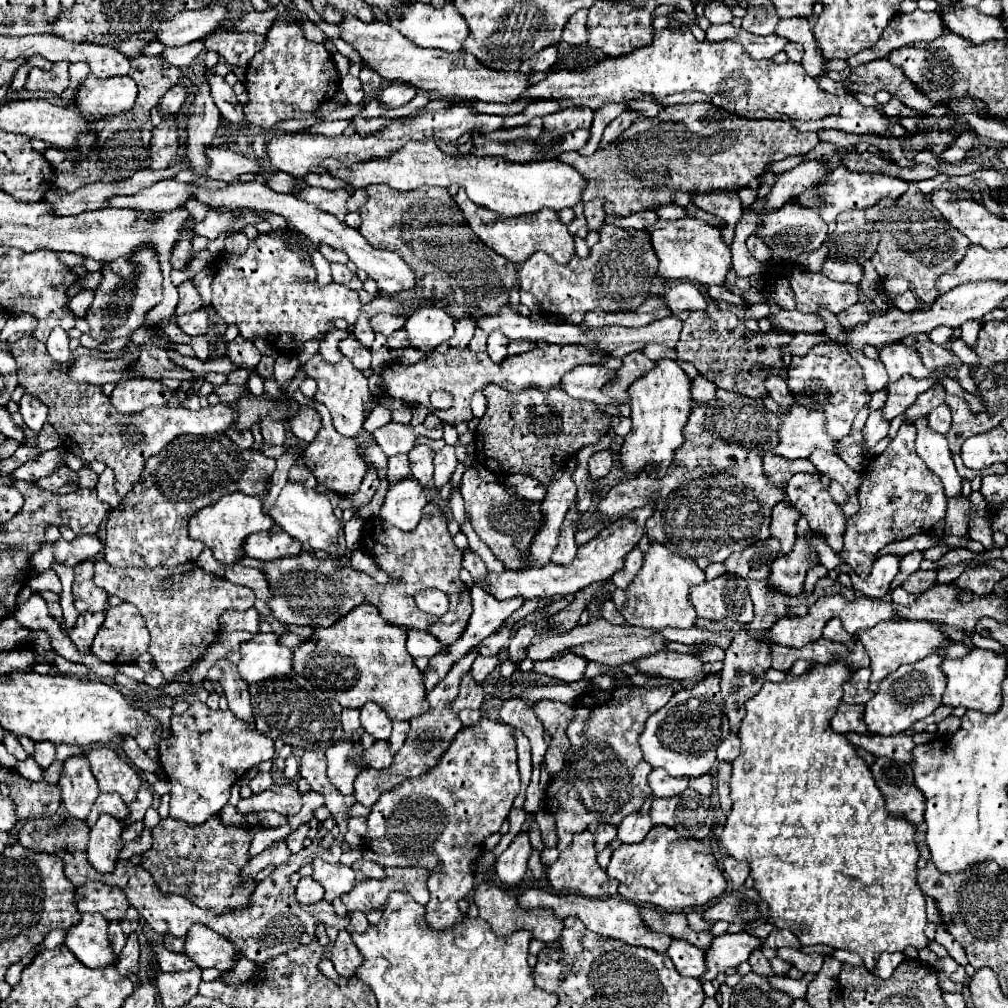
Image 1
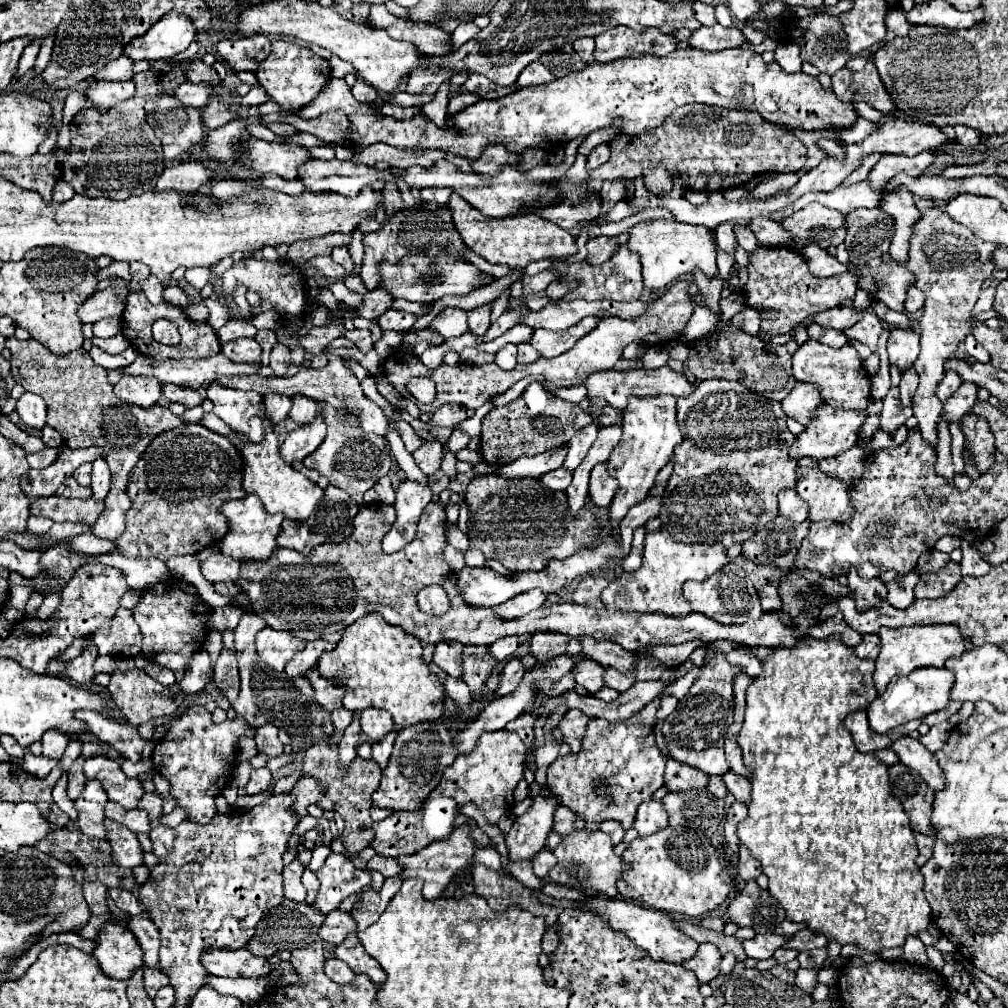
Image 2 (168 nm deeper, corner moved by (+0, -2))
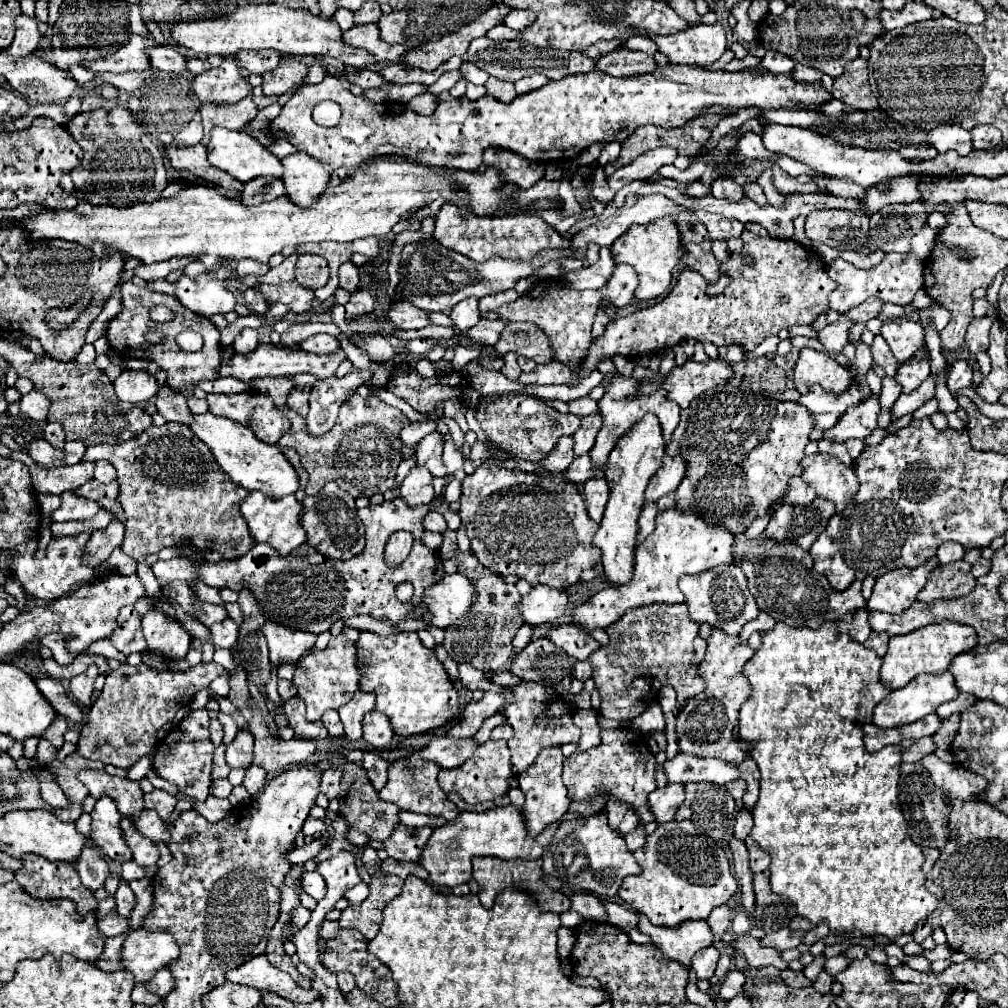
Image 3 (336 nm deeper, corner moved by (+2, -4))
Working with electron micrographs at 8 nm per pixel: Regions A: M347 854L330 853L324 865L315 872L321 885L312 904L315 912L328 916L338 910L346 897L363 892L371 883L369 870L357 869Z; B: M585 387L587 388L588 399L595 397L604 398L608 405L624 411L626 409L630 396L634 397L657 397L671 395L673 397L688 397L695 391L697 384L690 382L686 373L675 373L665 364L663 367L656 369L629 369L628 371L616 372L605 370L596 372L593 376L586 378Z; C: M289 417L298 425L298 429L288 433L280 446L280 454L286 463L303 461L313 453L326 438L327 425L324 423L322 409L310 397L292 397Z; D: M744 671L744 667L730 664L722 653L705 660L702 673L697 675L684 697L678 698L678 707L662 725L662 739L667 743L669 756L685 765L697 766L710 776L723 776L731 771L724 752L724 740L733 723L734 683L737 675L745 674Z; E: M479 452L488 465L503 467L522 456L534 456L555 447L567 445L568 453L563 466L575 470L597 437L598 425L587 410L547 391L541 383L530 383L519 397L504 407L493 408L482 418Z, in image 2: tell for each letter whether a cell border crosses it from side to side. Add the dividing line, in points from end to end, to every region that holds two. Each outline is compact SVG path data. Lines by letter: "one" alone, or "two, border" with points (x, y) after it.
A: one
B: one
C: two, border (317, 406), (313, 420), (308, 424), (298, 426)
D: one
E: two, border (592, 422), (582, 426), (567, 441), (567, 444)

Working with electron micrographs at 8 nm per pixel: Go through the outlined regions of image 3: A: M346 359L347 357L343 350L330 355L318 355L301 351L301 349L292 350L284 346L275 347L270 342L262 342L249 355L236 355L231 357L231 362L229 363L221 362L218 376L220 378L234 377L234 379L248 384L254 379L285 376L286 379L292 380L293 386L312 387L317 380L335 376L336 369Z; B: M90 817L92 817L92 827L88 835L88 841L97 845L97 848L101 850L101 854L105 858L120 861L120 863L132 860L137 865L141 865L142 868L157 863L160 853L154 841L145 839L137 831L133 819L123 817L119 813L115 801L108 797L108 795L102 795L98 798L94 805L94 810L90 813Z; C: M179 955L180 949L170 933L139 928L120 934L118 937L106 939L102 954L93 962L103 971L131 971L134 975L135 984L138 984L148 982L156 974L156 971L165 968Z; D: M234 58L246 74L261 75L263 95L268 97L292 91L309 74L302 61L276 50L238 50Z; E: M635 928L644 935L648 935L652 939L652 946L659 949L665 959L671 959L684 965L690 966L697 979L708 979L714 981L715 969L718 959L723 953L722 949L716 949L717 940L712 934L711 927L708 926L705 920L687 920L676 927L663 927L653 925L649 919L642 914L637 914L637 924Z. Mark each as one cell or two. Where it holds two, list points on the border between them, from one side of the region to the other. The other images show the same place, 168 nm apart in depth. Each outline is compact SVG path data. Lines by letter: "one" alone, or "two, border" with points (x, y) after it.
A: two, border (285, 376), (305, 372), (311, 373), (317, 379)
B: two, border (122, 816), (118, 822), (119, 829), (125, 844), (129, 848), (131, 859)
C: two, border (127, 932), (120, 948), (120, 962), (123, 969)
D: two, border (281, 55), (278, 64), (261, 76)
E: two, border (715, 945), (700, 948), (691, 957), (690, 965)

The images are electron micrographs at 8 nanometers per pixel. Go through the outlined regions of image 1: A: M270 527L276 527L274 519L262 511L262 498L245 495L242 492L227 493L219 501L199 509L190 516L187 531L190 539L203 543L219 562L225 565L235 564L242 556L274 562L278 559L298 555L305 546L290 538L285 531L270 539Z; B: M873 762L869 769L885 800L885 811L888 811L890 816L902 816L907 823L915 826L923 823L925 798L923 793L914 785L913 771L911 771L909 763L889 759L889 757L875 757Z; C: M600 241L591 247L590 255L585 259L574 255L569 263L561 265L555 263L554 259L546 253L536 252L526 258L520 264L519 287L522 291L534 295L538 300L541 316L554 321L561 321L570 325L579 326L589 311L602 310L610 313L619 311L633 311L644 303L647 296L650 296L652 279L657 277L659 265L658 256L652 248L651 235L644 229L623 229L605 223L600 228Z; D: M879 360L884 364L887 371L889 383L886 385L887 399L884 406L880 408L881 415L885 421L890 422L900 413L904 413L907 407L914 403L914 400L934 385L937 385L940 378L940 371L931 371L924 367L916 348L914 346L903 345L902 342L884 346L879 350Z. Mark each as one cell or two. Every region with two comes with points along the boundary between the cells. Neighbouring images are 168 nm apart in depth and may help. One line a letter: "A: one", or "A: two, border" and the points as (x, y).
A: two, border (269, 532), (251, 533), (239, 549), (242, 555)
B: one
C: one
D: two, border (932, 371), (926, 378), (917, 379), (910, 375), (903, 375), (896, 381), (889, 382)

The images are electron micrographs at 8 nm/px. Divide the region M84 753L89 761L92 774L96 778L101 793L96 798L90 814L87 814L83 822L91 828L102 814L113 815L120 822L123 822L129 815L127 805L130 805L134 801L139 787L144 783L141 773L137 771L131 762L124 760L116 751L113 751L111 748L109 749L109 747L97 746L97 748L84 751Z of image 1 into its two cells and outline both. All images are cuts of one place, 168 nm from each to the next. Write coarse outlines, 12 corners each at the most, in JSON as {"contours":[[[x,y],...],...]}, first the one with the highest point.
{"contours":[[[106,746],[84,753],[100,791],[130,805],[144,783]],[[101,792],[83,822],[91,828],[102,814],[123,822],[129,811],[120,795]]]}

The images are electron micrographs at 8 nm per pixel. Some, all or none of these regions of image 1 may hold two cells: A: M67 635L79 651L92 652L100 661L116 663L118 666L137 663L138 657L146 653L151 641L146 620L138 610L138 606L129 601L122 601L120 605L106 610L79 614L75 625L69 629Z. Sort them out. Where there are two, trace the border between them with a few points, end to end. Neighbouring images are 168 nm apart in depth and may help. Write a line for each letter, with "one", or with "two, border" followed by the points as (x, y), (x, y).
A: two, border (105, 610), (103, 621), (91, 640), (89, 651)

